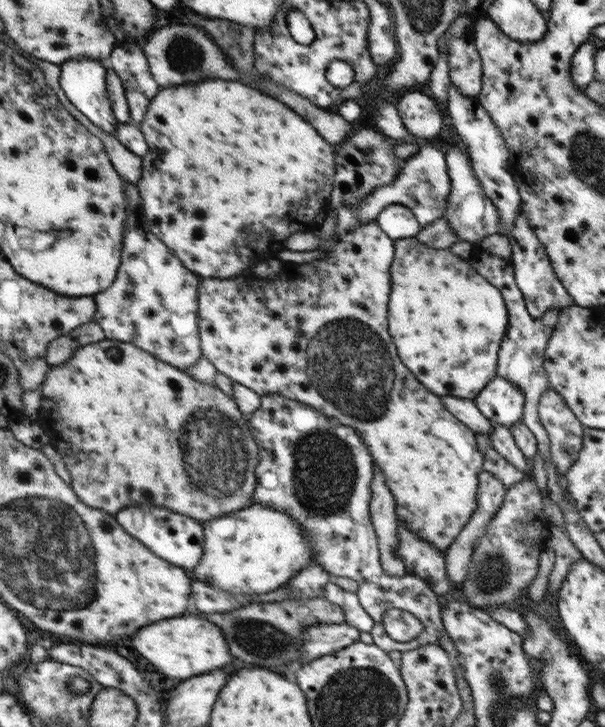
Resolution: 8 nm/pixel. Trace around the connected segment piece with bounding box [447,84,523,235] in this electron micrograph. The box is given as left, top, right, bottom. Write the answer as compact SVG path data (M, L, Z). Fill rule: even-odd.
M451 84L448 89L447 110L452 124L456 127L456 134L460 136L462 144L466 144L467 153L471 160L471 167L481 189L491 200L494 208L499 212L499 233L501 235L514 226L521 209L520 192L523 187L517 177L509 171L509 149L506 148L503 136L487 110L478 102L477 97L460 94Z

